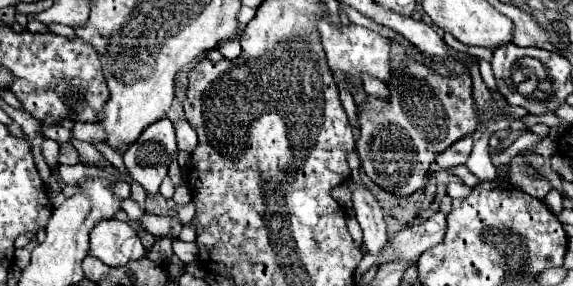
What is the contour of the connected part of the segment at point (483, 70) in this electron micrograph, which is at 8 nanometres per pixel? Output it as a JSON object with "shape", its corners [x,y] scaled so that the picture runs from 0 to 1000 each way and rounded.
{"shape":[[[843,206],[834,210],[838,259],[845,280],[852,311],[859,322],[871,325],[869,304],[866,301],[866,283],[859,252],[857,224]]]}

